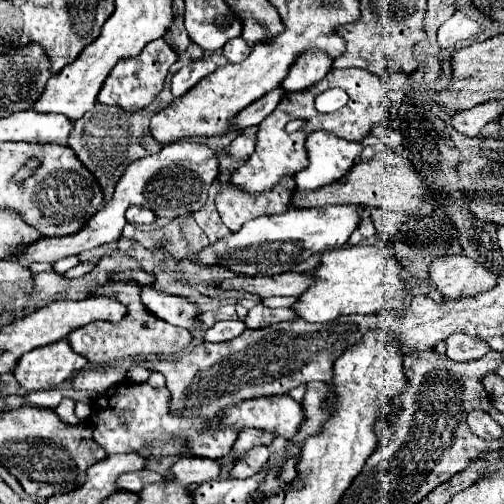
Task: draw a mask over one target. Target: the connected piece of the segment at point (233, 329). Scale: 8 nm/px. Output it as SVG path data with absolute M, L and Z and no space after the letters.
M221 320L205 332L204 339L207 342L228 341L239 336L245 329L241 320Z

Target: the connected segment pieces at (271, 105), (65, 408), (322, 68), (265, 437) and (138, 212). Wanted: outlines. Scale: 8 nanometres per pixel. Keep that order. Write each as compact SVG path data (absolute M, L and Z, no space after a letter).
M279 87L279 89L271 91L269 95L261 97L259 101L251 103L245 111L241 111L241 115L237 115L237 119L233 119L235 129L245 129L245 127L251 127L251 125L259 125L277 107L283 93L285 91L281 91L281 87Z
M65 397L65 399L61 401L61 405L55 409L55 413L57 413L65 423L71 423L71 425L79 423L77 417L75 417L75 399L71 399L71 397Z
M309 51L309 55L301 55L297 63L291 67L283 89L287 93L299 93L315 87L329 73L329 57L319 51Z
M245 429L241 431L241 435L237 437L235 445L233 445L233 459L239 459L245 451L249 451L255 445L271 445L271 441L275 439L273 433L265 433L261 429Z
M137 205L129 207L127 213L125 213L125 217L127 217L129 223L153 223L155 221L153 211L149 211L145 207L137 207Z

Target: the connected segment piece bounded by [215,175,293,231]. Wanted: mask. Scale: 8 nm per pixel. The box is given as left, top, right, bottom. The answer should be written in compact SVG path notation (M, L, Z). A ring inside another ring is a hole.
M229 177L219 179L223 185L221 195L217 195L217 211L221 215L221 221L231 229L239 231L241 225L249 219L261 217L261 215L279 215L291 209L291 197L293 197L293 177L283 179L273 191L267 191L265 195L247 195L235 187L231 187Z

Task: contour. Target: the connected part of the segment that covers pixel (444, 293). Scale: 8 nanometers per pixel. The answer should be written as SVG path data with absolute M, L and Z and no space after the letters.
M451 255L433 261L429 267L429 275L437 285L441 297L451 301L475 297L483 291L493 289L497 283L497 275L465 255Z

